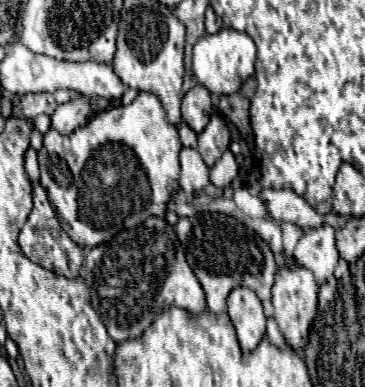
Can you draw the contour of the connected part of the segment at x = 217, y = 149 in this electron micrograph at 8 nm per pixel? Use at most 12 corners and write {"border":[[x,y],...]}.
{"border":[[215,112],[197,134],[197,150],[213,166],[229,148],[225,118]]}

